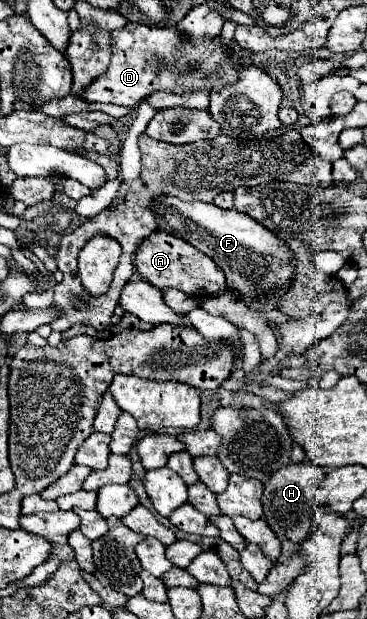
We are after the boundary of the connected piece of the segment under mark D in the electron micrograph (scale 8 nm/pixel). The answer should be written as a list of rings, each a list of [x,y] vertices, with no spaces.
[[[127,23],[121,29],[111,31],[113,57],[107,73],[91,81],[79,99],[85,103],[115,103],[115,105],[137,105],[143,97],[155,91],[185,93],[189,89],[217,91],[225,83],[233,83],[241,61],[231,57],[231,49],[221,49],[217,39],[191,47],[183,41],[175,27]]]

